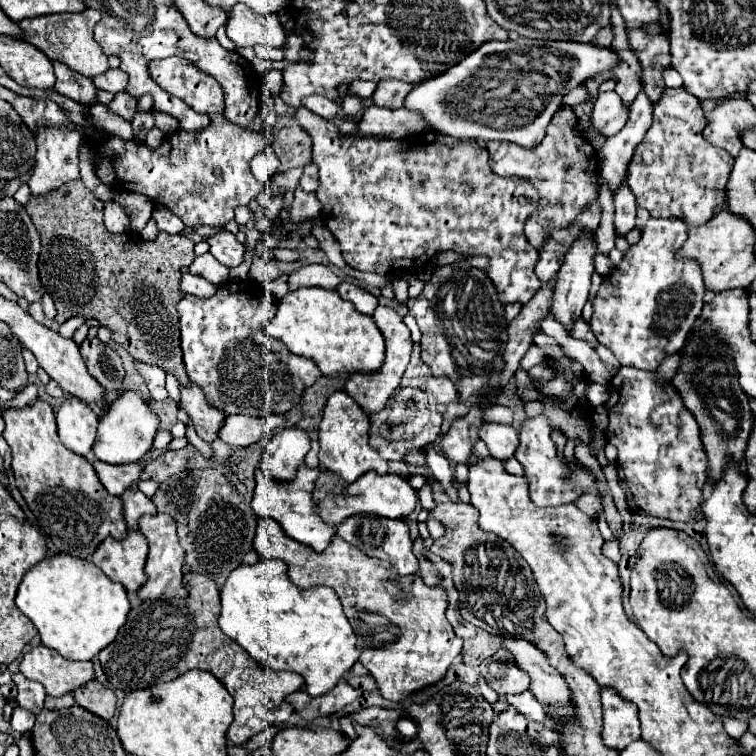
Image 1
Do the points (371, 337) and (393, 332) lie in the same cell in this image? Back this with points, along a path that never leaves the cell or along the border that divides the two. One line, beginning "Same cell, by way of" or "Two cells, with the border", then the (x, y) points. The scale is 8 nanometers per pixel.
Two cells, with the border (349, 374), (373, 374), (384, 363), (385, 339), (380, 329), (376, 327), (372, 316)

